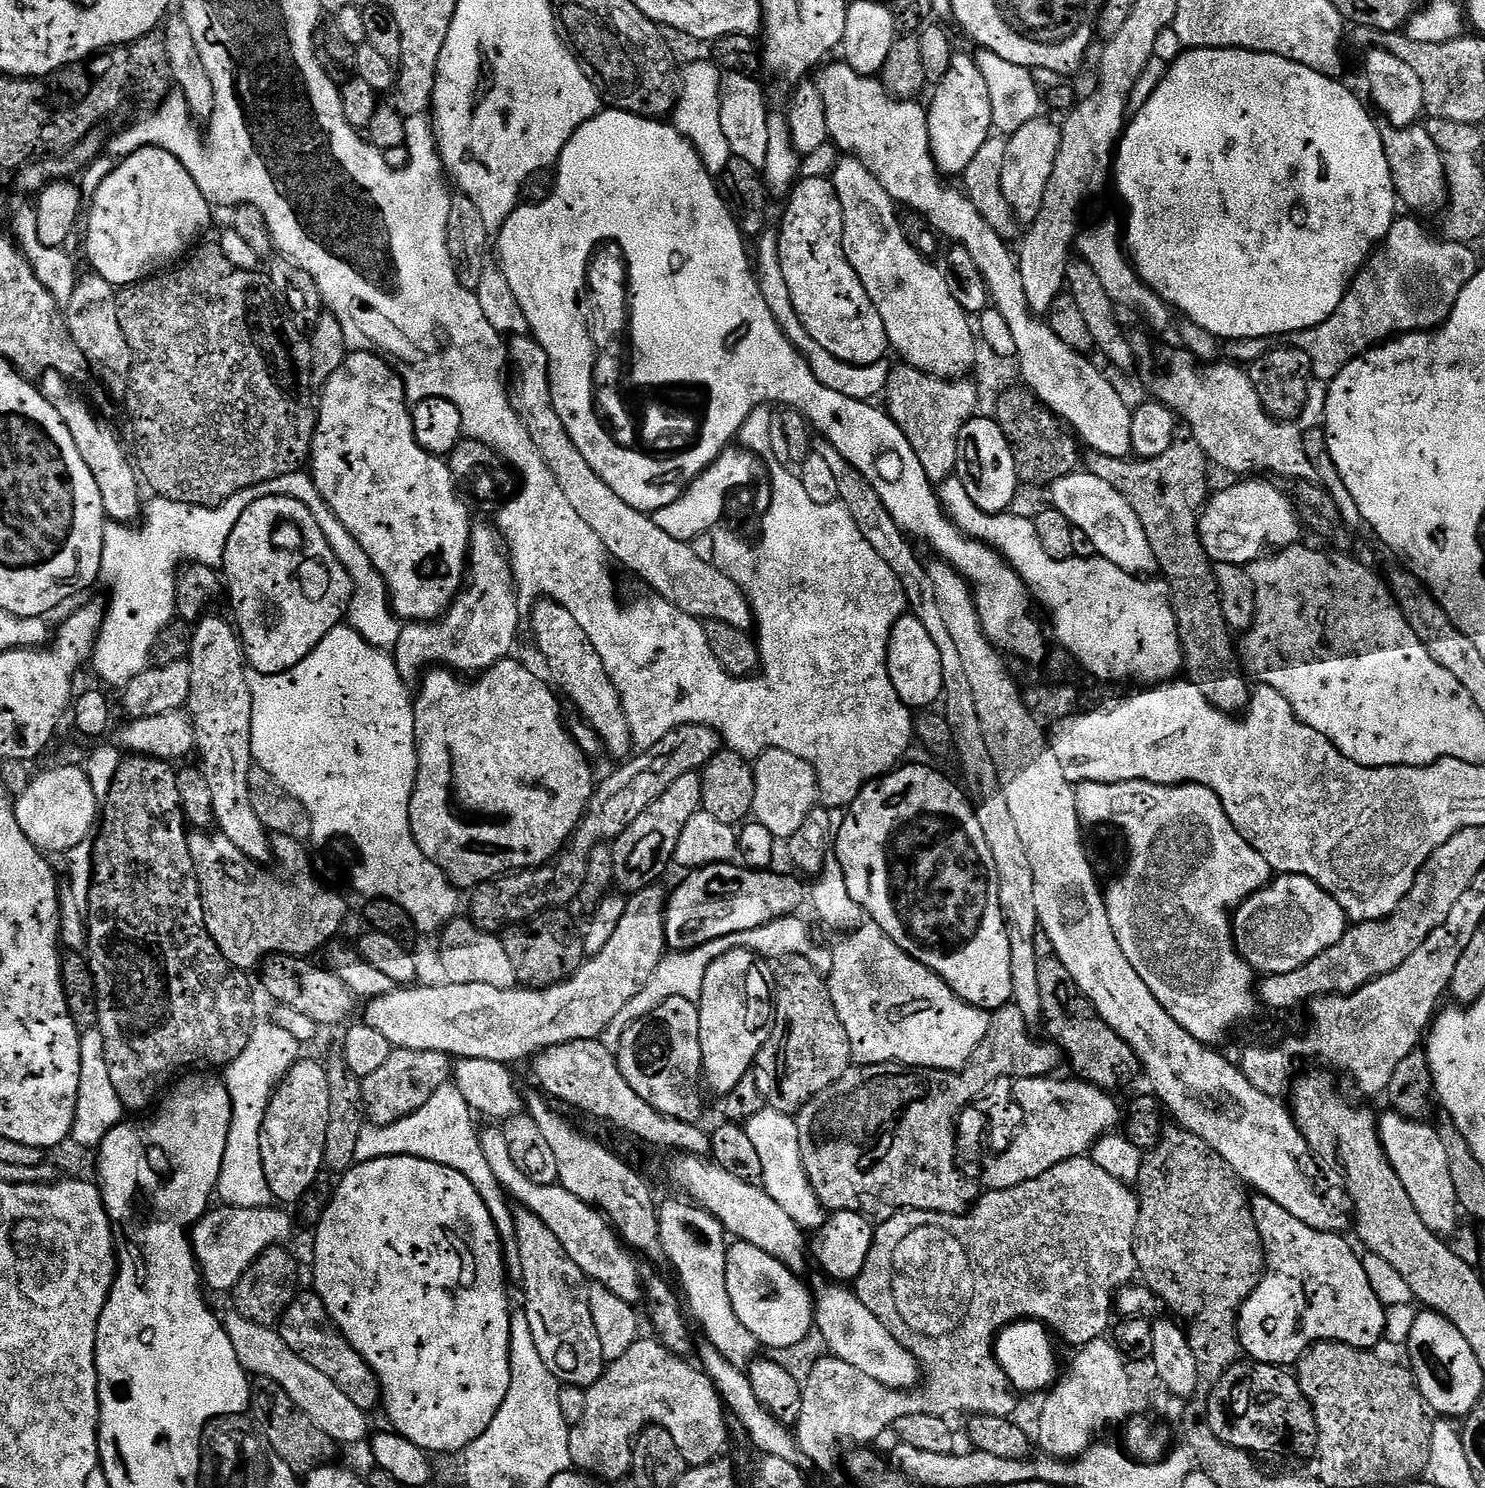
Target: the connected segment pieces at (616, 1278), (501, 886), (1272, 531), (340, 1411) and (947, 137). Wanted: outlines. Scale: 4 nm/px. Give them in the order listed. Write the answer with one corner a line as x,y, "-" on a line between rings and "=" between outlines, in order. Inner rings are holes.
492,1127
496,1128
483,1129
480,1132
480,1145
482,1146
482,1154
484,1155
483,1161
494,1172
494,1177
504,1187
504,1191
508,1196
521,1209
527,1209
536,1215
556,1235
558,1242
565,1248
568,1257
582,1269
589,1281
604,1284
618,1299
629,1302
636,1302
639,1296
641,1299
642,1280
640,1284
640,1276
636,1273
636,1264
632,1261
631,1254
633,1255
633,1253
625,1247
621,1237
610,1227
609,1221
593,1205
587,1204
582,1198
578,1198
570,1190
566,1190
563,1184
559,1182
554,1184
530,1182
530,1178
526,1178
526,1174
522,1174
522,1170
518,1170
518,1166
514,1166
514,1158
510,1158
510,1146
506,1146
503,1127
=
682,725
666,734
654,746
643,749
633,758
623,761
617,772
612,772
604,781
595,785
588,810
584,813
579,828
570,843
555,858
537,868
521,868
505,872
492,880
485,880
471,889
472,913
470,919
477,928
493,934
519,926
534,916
563,909
564,904
575,905
586,880
588,856
596,846
615,841
628,828
634,818
645,812
662,796
682,774
699,771
723,749
720,733
713,725
=
1244,478
1241,484
1232,484
1229,488
1224,488
1221,492
1213,491
1209,495
1206,501
1206,551
1208,553
1209,561
1220,563
1232,563
1243,566
1251,566
1256,563
1257,560
1261,559
1265,554
1275,553
1277,550
1282,548
1291,548
1297,543
1296,540
1300,536
1300,530
1302,531
1302,521
1297,513
1297,509
1294,507
1293,501
1288,501
1278,489
1272,484
1267,484
1267,479
1264,478
=
232,1310
227,1317
223,1317
222,1323
230,1342
234,1346
234,1354
238,1354
238,1362
244,1371
253,1377
264,1377
274,1381
291,1398
300,1410
302,1410
314,1426
329,1434
337,1444
358,1444
365,1437
369,1437
368,1415
359,1401
352,1400
348,1393
335,1380
331,1380
326,1374
322,1374
320,1368
310,1366
280,1336
275,1327
267,1324
255,1324
246,1318
242,1318
239,1312
=
953,55
948,73
935,85
936,97
932,108
927,109
928,133
932,156
941,173
957,172
963,174
972,167
974,156
984,149
993,135
990,90
979,73
975,59
971,55

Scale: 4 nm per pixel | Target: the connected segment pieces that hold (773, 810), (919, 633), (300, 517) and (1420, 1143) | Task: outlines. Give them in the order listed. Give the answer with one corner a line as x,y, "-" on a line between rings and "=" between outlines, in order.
767,748
753,763
755,794
752,803
753,817
769,828
778,840
789,840
802,828
810,811
819,801
819,784
812,764
789,751
=
911,614
901,616
891,630
887,646
887,666
891,684
905,705
913,710
926,710
943,697
944,675
941,652
920,619
=
268,497
255,500
238,518
226,542
222,576
236,596
257,600
268,608
240,608
236,612
240,643
244,646
244,659
253,673
278,676
290,671
345,619
346,603
336,591
336,556
328,545
326,534
315,521
315,514
292,497
=
1391,1110
1385,1112
1385,1116
1379,1117
1378,1127
1380,1141
1392,1169
1398,1174
1402,1186
1406,1186
1406,1192
1410,1194
1422,1222
1426,1222
1428,1229
1437,1236
1449,1237
1461,1227
1462,1209
1458,1190
1454,1188
1454,1178
1450,1178
1450,1158
1446,1156
1442,1138
1431,1123
1407,1120

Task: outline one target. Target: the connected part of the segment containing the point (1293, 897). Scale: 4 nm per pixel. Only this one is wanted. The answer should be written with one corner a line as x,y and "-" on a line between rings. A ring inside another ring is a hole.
1280,874
1259,892
1253,892
1234,912
1234,941
1241,956
1260,974
1281,976
1298,966
1306,966
1318,954
1330,950
1348,931
1350,921
1344,917
1344,908
1333,893
1318,886
1305,876

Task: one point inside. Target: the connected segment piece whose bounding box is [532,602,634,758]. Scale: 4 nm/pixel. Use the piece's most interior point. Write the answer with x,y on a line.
568,651

